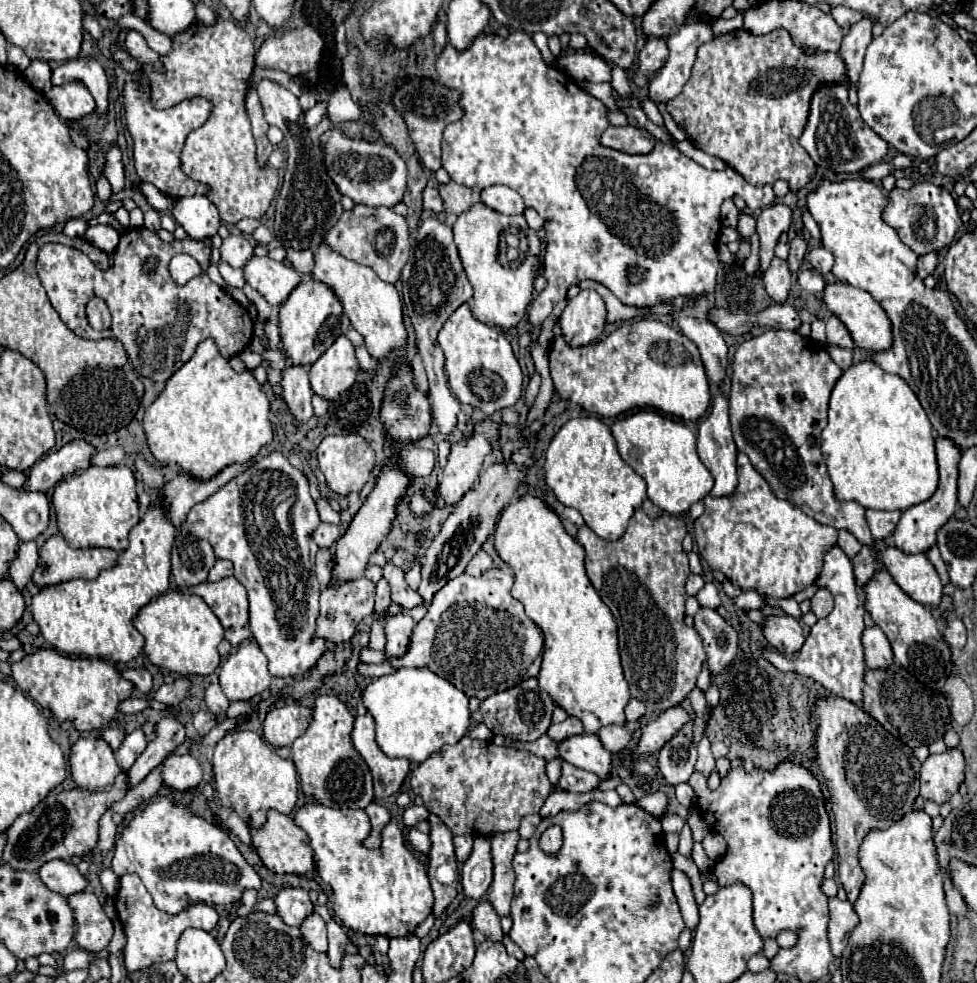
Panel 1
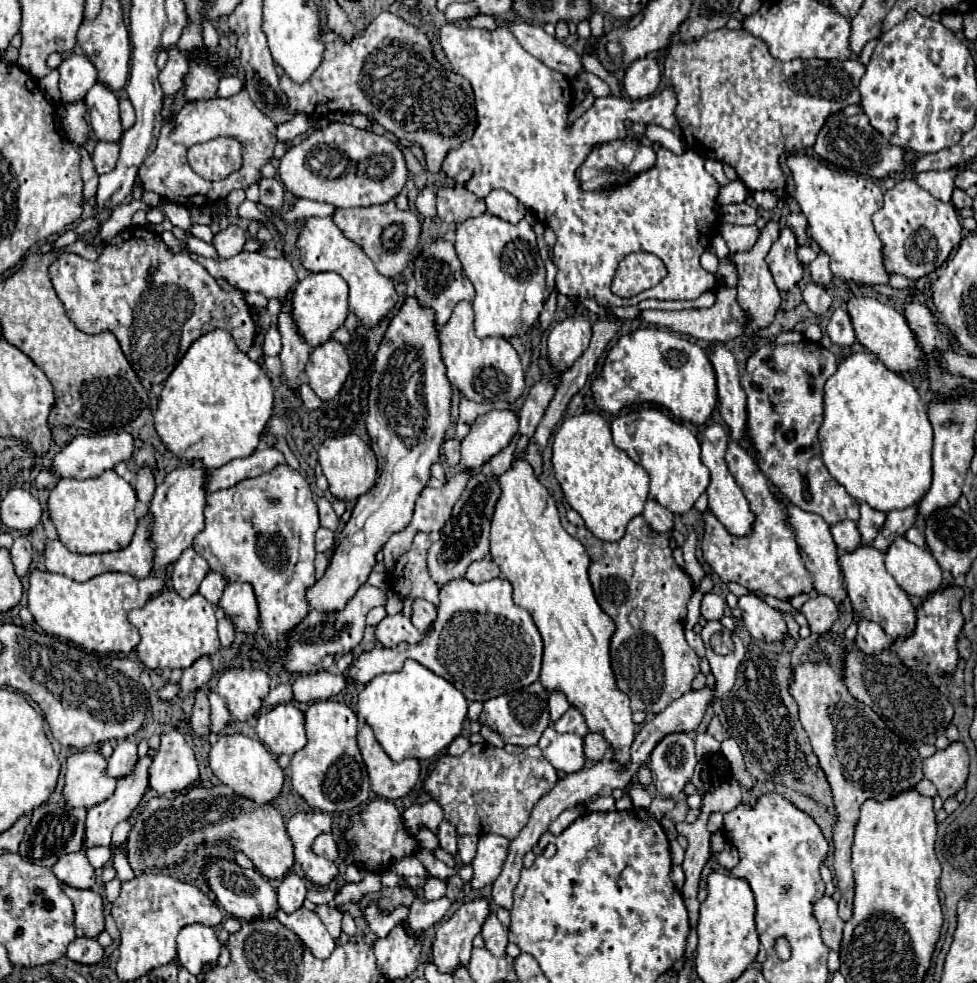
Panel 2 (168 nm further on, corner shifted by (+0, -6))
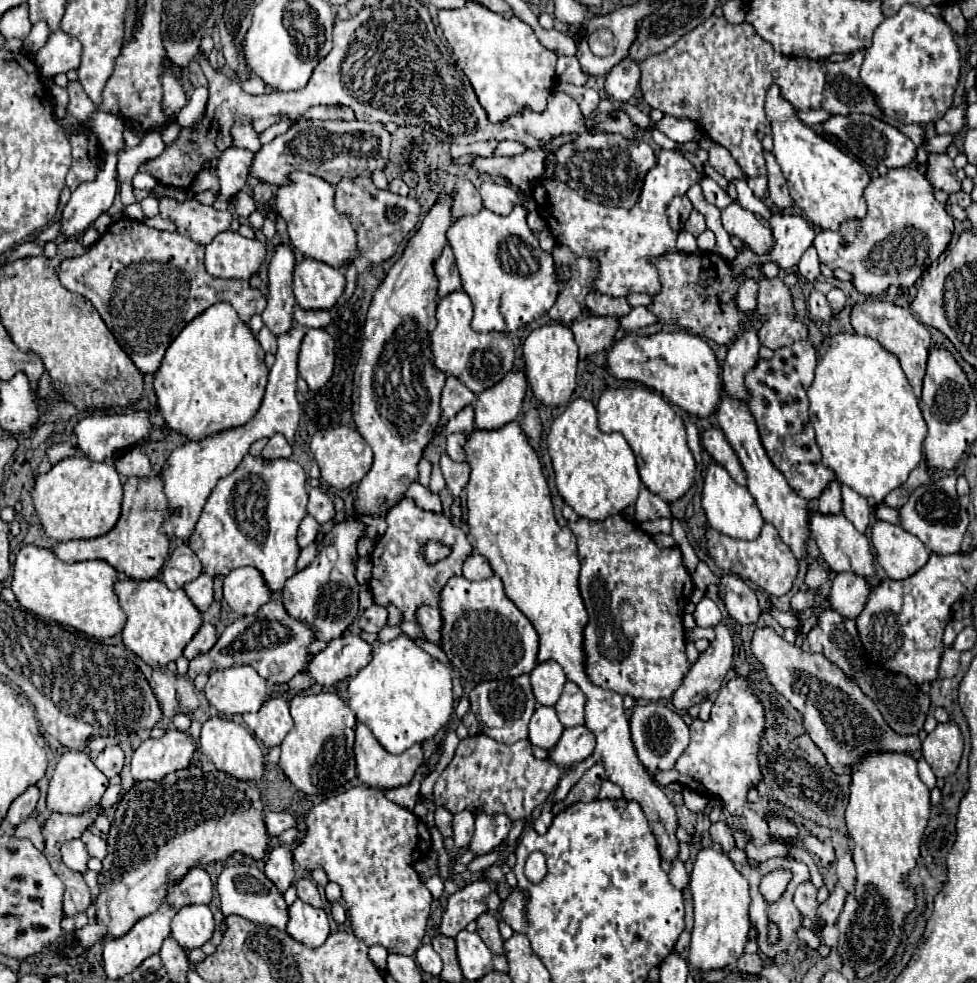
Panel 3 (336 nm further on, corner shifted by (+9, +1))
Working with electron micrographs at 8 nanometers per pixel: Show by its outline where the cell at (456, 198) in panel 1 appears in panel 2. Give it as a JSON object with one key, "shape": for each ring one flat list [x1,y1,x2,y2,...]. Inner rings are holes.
{"shape":[[447,184,437,190,437,216,443,222,459,224,467,218,485,212,485,202,469,192,465,186]]}

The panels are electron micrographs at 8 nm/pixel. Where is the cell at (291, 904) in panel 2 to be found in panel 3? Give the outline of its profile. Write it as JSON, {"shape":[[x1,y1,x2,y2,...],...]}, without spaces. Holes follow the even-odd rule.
{"shape":[[284,845,270,849,270,853,268,853,266,861,264,861,264,873,284,893,294,881,292,851,288,847,284,847]]}

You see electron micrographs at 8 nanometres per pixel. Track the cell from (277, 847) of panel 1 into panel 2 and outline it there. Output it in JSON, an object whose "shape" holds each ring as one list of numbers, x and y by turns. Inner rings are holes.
{"shape":[[217,784,213,788,193,786,183,790,173,800,163,796,153,798,127,838,127,860,133,870,143,872,151,866,173,866,185,858,189,850,195,850,199,842,227,842,233,850,241,850,253,862,253,866,269,880,283,880,295,864,293,842,287,834,283,816,271,806,257,806,255,802,237,796,229,786]]}

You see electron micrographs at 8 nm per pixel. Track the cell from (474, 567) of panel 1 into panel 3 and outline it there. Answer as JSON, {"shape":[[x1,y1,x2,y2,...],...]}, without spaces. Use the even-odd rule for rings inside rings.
{"shape":[[474,551,466,563,464,563,464,577,470,581,480,581,480,579,488,579,492,577,494,571,490,567,490,563,486,561,486,557,482,557,478,551]]}

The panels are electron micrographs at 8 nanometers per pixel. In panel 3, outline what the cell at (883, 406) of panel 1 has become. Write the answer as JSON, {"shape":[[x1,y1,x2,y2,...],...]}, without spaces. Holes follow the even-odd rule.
{"shape":[[838,333,818,349,814,383,808,389,810,423,816,431,816,443,822,451,822,463,830,467,842,485,848,485,862,497,880,503,896,487,904,485,910,471,922,461,922,443,926,423,918,399,894,353,884,349,876,339,858,333]]}

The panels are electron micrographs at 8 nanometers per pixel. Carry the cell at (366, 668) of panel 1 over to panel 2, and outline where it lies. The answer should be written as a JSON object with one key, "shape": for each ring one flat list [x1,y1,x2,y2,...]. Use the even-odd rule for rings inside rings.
{"shape":[[331,672,303,674,297,676,297,680,293,682,293,700,297,702,327,700,351,684,353,680,343,674,331,674]]}

